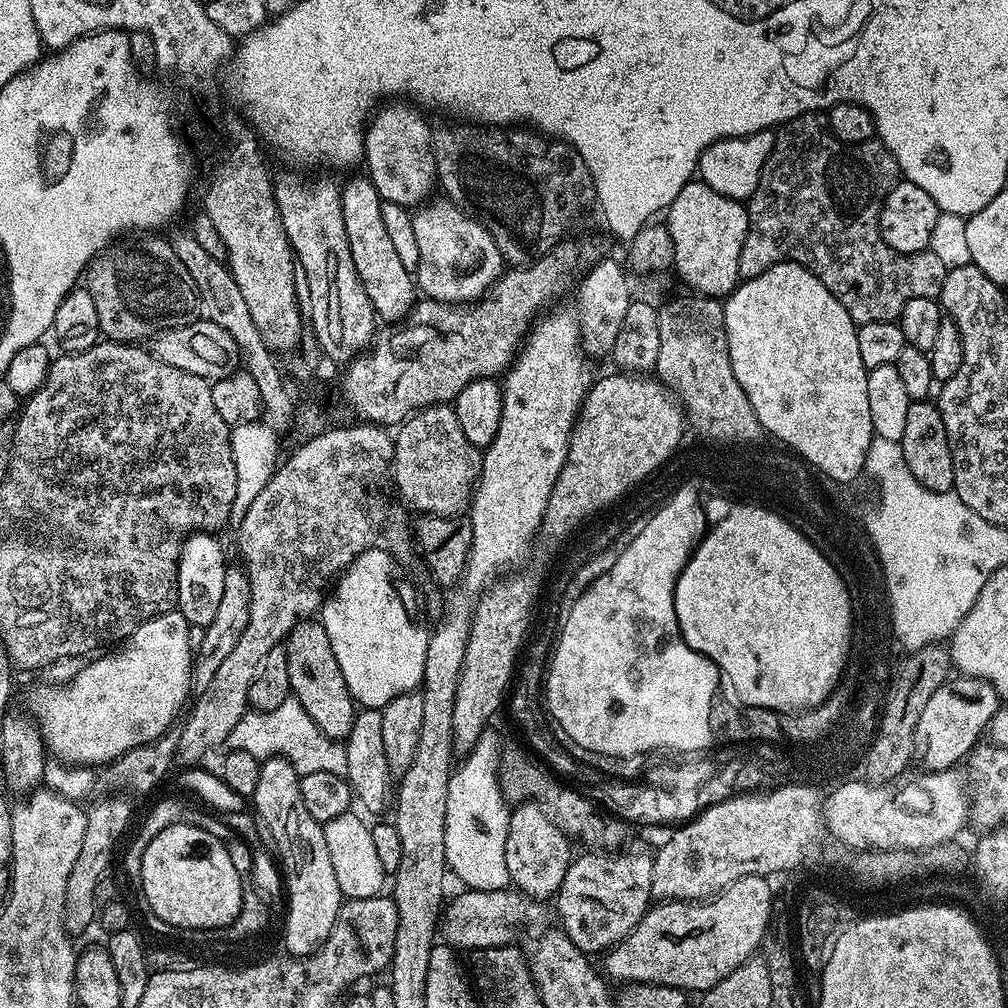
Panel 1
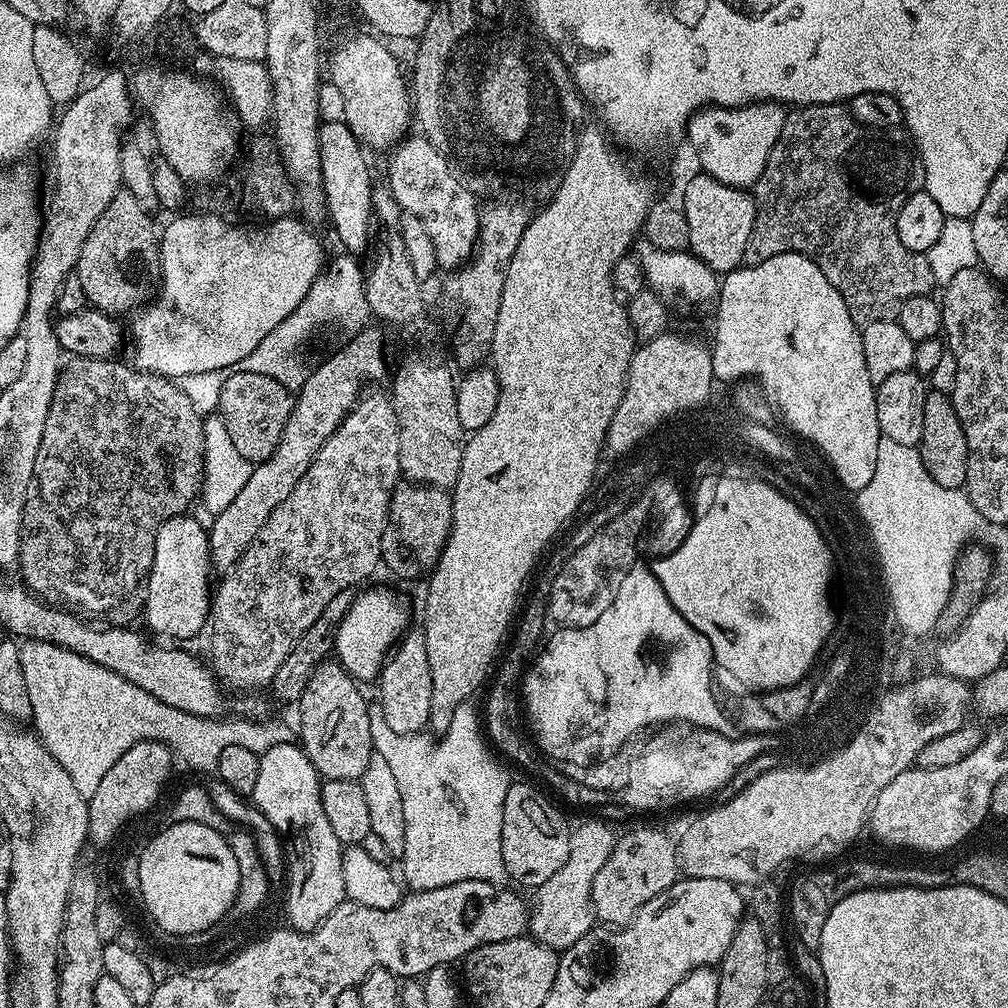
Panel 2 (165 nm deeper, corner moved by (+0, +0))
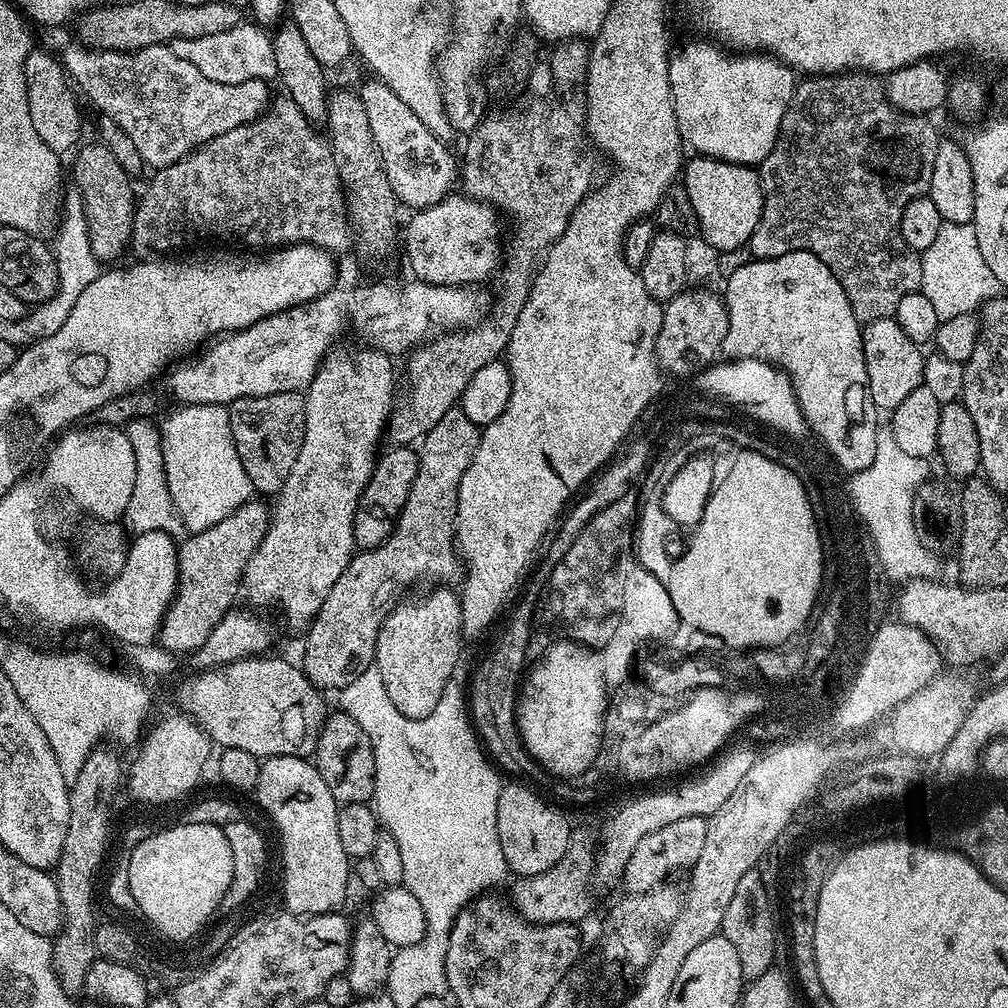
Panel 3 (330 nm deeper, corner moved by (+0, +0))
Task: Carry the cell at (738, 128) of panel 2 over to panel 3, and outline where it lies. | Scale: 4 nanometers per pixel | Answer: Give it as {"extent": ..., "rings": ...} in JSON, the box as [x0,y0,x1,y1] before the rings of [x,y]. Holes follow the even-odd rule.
{"extent":[668,39,797,166],"rings":[[[703,39],[692,40],[677,52],[675,49],[668,61],[680,136],[693,153],[758,166],[774,150],[782,118],[796,92],[797,73],[767,54],[733,55],[719,43]]]}

